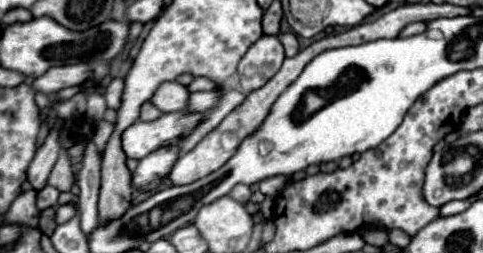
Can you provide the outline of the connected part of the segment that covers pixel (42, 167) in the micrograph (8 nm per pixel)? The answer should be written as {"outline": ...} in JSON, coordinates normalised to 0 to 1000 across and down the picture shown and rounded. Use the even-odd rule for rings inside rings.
{"outline":[[[106,518],[93,549],[93,565],[72,605],[60,668],[56,668],[56,715],[64,723],[68,755],[85,755],[97,731],[97,700],[122,621],[122,526]]]}

